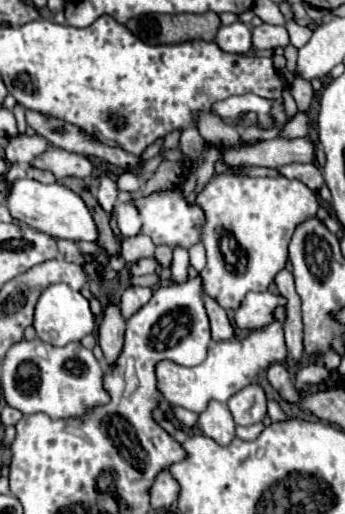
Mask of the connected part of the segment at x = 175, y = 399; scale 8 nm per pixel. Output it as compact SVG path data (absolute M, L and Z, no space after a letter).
M275 307L273 321L267 323L267 327L259 327L259 329L251 331L245 339L211 343L207 359L195 367L181 367L171 361L157 363L155 371L157 371L159 391L171 405L179 405L179 407L191 409L195 413L201 413L207 407L207 401L211 401L211 399L225 403L237 391L255 383L257 377L263 371L267 371L269 365L285 361L285 355L287 355L285 335L283 335L285 319L287 319L287 307Z

